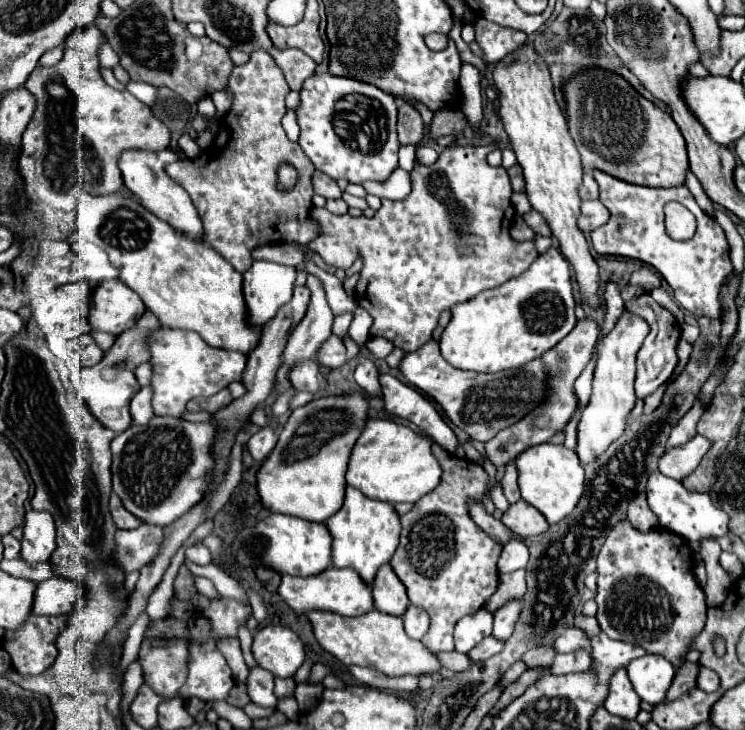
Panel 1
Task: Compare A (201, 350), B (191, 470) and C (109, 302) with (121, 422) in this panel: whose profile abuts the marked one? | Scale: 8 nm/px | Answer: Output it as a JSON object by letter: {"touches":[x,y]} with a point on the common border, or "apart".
{"A":{"touches":[148,342]},"B":{"touches":[123,430]},"C":{"touches":[131,325]}}

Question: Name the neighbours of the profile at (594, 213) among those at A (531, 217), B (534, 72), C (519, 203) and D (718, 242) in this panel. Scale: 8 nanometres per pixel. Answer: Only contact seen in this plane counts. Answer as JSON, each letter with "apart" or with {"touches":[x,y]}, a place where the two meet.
{"A":"apart","B":{"touches":[579,216]},"C":"apart","D":{"touches":[609,215]}}

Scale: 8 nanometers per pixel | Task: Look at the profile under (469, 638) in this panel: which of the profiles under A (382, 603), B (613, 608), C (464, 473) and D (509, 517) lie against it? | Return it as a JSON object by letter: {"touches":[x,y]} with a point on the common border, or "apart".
{"A":"apart","B":"apart","C":{"touches":[457,621]},"D":"apart"}

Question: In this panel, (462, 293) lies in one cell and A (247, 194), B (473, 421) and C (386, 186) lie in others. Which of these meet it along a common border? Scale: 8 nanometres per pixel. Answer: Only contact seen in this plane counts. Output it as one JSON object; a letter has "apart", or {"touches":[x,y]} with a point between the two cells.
{"A":{"touches":[315,224]},"B":{"touches":[419,347]},"C":{"touches":[403,197]}}

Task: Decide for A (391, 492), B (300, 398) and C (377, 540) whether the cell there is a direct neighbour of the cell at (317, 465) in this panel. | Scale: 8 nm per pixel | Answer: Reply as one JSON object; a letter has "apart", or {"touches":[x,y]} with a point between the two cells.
{"A":{"touches":[350,451]},"B":{"touches":[305,405]},"C":{"touches":[341,505]}}

